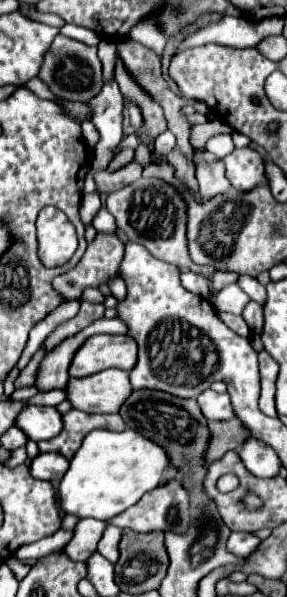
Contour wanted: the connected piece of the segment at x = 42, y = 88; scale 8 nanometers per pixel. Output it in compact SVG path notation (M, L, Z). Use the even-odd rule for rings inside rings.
M38 77L30 79L24 87L26 87L26 89L30 89L34 95L38 95L38 97L42 97L42 99L54 99L54 95L50 93L50 89L46 89L46 85L44 85Z

